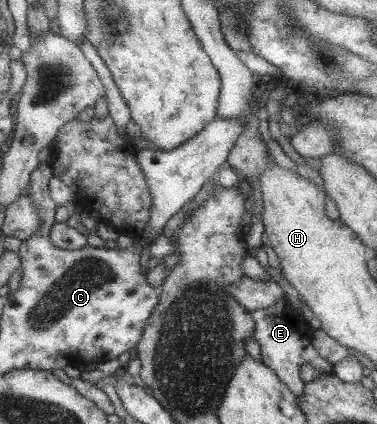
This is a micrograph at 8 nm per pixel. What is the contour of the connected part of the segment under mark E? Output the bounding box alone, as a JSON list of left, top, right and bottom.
[250,297,334,398]

